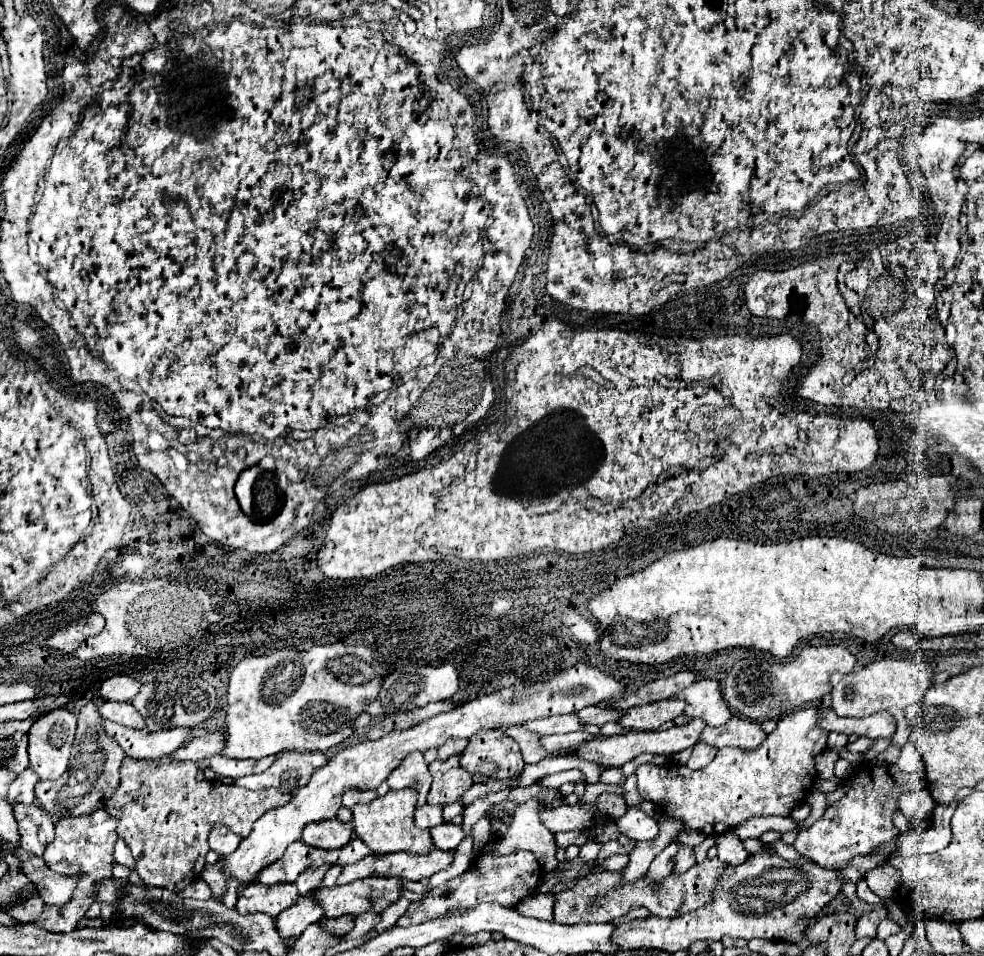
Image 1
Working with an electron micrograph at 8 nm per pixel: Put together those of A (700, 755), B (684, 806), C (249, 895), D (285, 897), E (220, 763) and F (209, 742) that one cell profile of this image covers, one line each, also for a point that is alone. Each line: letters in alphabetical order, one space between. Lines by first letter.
A
B
C D
E
F

